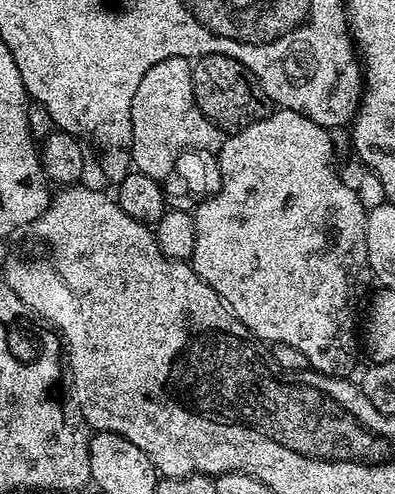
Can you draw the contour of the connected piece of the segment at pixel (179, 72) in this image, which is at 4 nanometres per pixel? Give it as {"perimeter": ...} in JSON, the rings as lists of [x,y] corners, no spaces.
{"perimeter":[[[181,57],[157,61],[157,65],[141,77],[141,85],[137,85],[137,93],[133,93],[129,114],[133,129],[130,153],[134,170],[160,181],[174,172],[175,162],[182,151],[190,147],[211,149],[221,139],[220,128],[204,117],[193,97],[191,63]]]}

